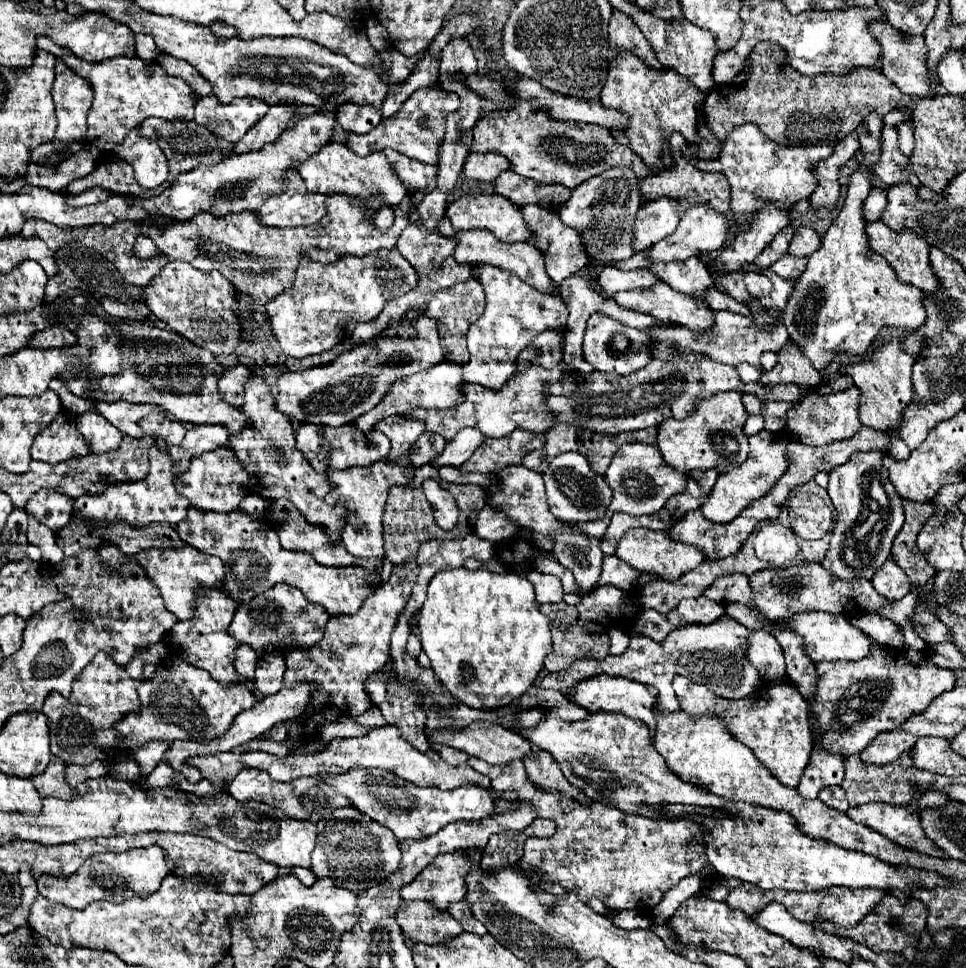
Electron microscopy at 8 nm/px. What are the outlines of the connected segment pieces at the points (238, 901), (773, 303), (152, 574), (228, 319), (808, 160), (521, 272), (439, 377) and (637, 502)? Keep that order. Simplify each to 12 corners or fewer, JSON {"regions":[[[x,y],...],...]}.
{"regions":[[[237,893],[235,913],[245,919],[251,909],[251,895]],[[771,273],[777,299],[763,299],[763,309],[783,311],[791,293],[795,291],[793,279]],[[191,545],[129,555],[177,619],[199,585],[221,587],[223,561]],[[167,263],[141,303],[213,353],[241,341],[235,285]],[[757,125],[725,139],[719,159],[697,163],[731,185],[741,231],[757,197],[793,205],[815,187],[815,163],[833,145],[781,147]],[[487,229],[439,233],[457,239],[457,263],[489,263],[555,293],[545,253],[529,243],[501,243]],[[441,361],[399,379],[353,421],[361,433],[407,409],[461,401],[461,365]],[[623,445],[605,475],[607,517],[575,523],[601,539],[615,511],[653,515],[687,487],[655,445]]]}

